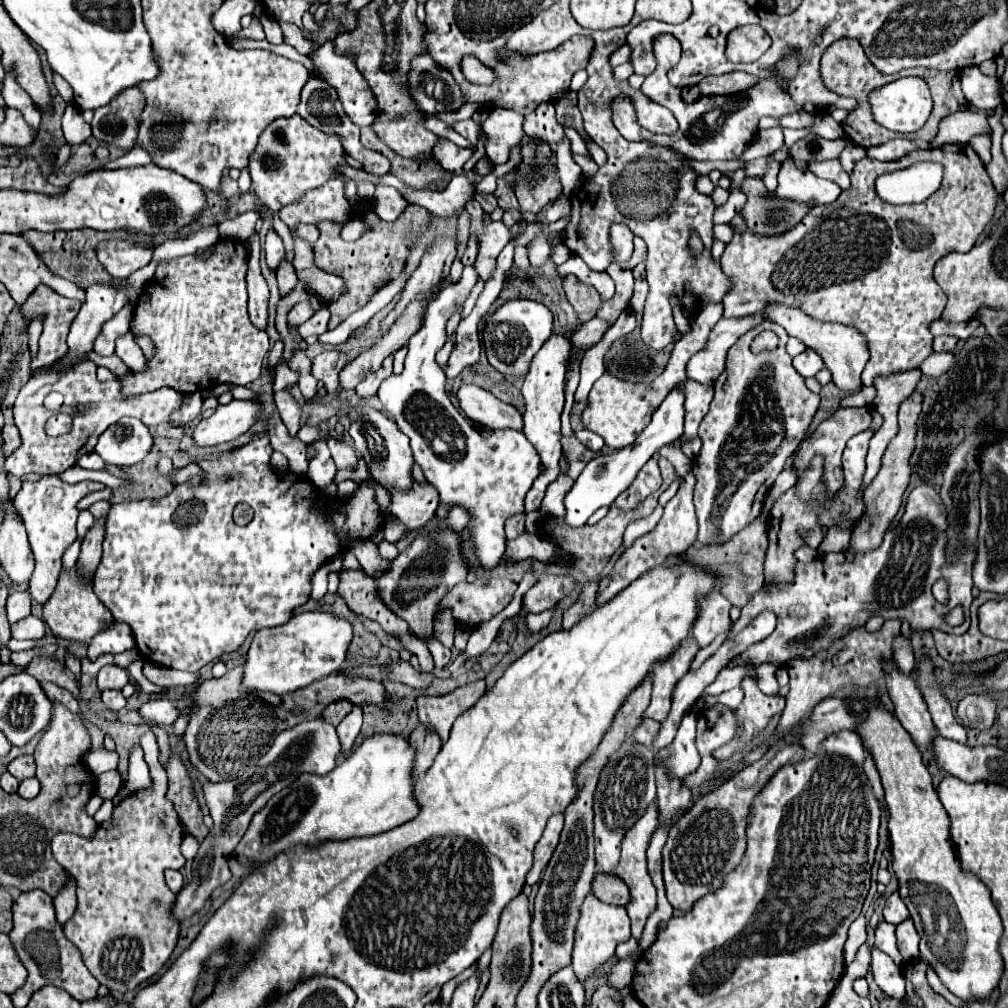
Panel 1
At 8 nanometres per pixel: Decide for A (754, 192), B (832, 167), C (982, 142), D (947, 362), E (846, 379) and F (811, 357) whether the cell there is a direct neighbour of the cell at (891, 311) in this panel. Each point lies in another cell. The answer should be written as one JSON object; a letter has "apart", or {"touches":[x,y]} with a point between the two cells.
{"A":{"touches":[784,230]},"B":{"touches":[849,184]},"C":{"touches":[976,153]},"D":{"touches":[925,359]},"E":{"touches":[829,322]},"F":"apart"}

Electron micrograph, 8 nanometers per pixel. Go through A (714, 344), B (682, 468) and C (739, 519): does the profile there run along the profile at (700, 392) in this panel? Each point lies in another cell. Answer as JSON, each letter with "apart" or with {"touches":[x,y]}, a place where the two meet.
{"A":{"touches":[698,381]},"B":{"touches":[674,448]},"C":{"touches":[708,409]}}

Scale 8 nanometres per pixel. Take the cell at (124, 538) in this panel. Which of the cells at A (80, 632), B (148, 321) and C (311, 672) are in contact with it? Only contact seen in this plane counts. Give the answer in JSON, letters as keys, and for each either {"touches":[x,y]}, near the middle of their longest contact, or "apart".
{"A":{"touches":[100,600]},"B":{"touches":[251,439]},"C":{"touches":[275,625]}}

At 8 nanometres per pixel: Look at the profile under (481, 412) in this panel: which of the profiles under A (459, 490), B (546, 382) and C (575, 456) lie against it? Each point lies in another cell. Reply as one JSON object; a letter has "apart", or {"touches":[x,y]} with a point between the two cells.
{"A":{"touches":[468,418]},"B":{"touches":[523,422]},"C":"apart"}

